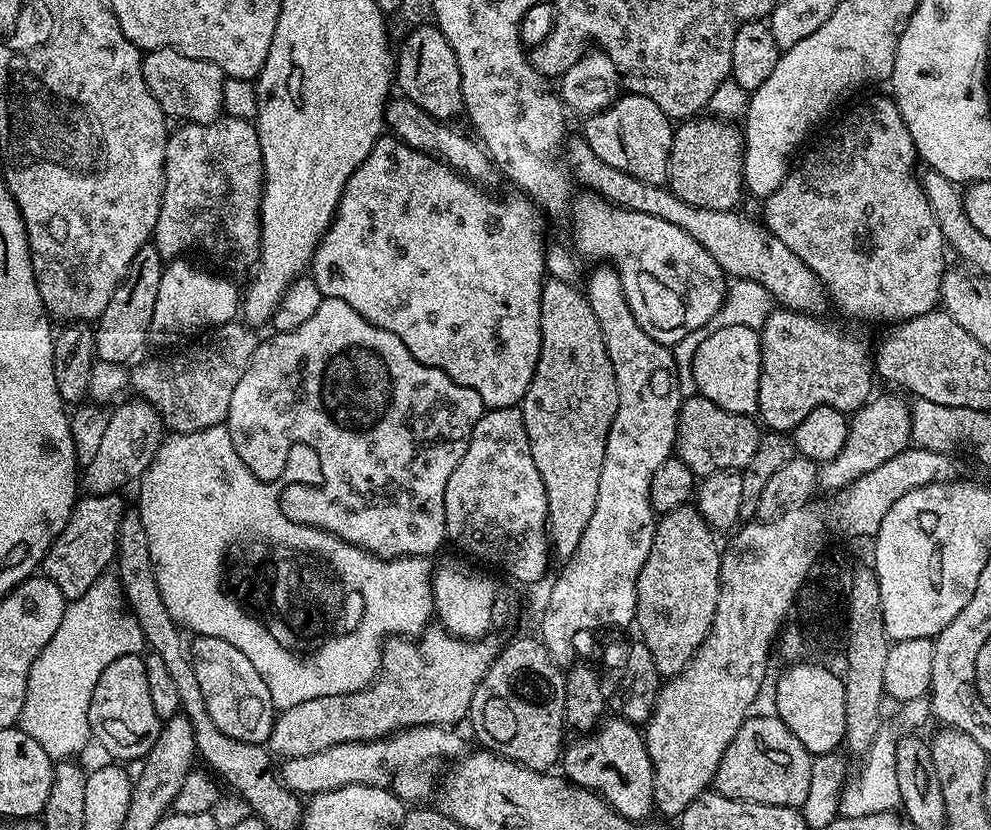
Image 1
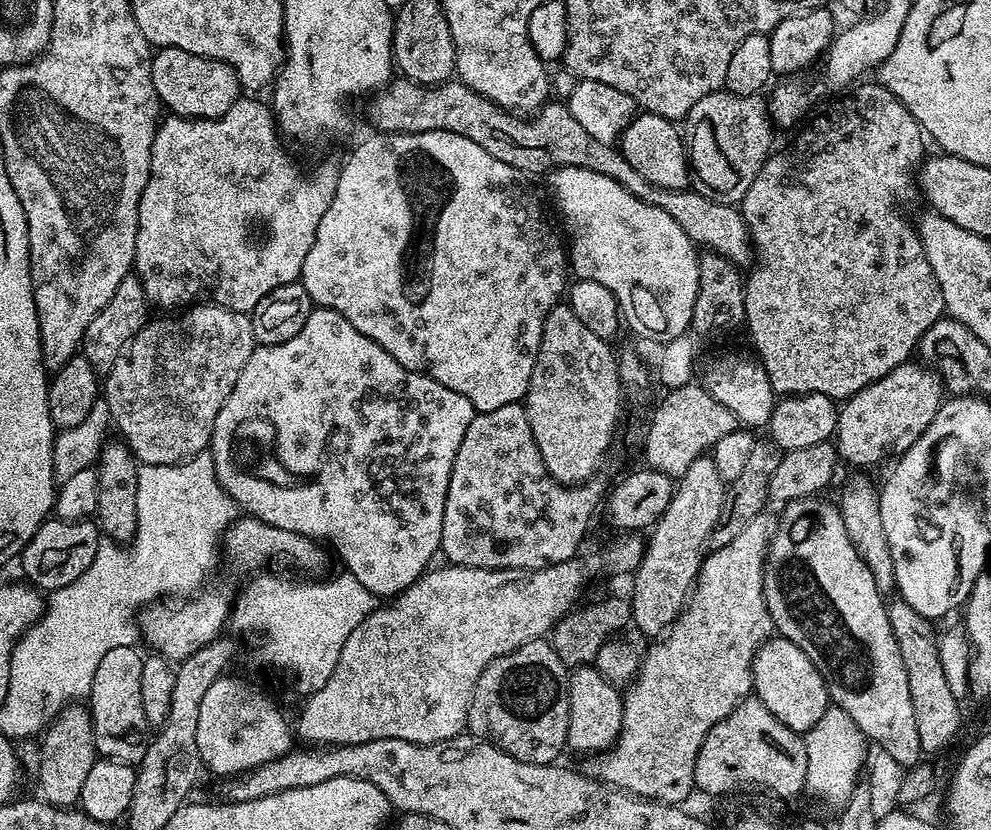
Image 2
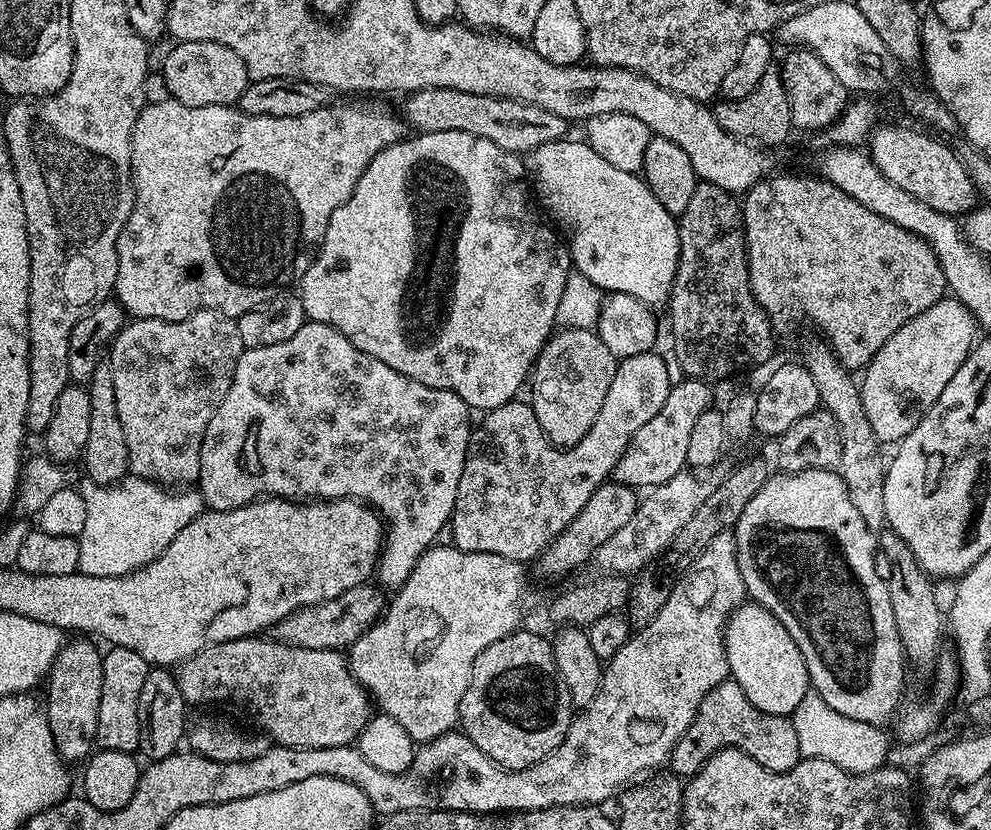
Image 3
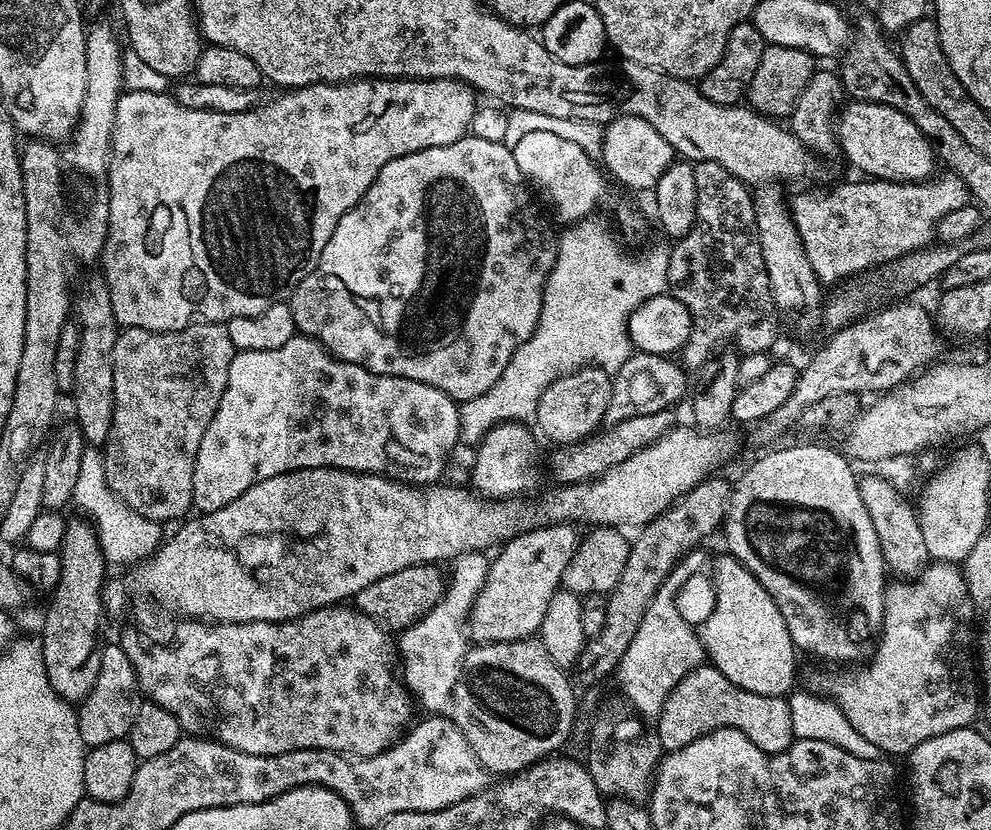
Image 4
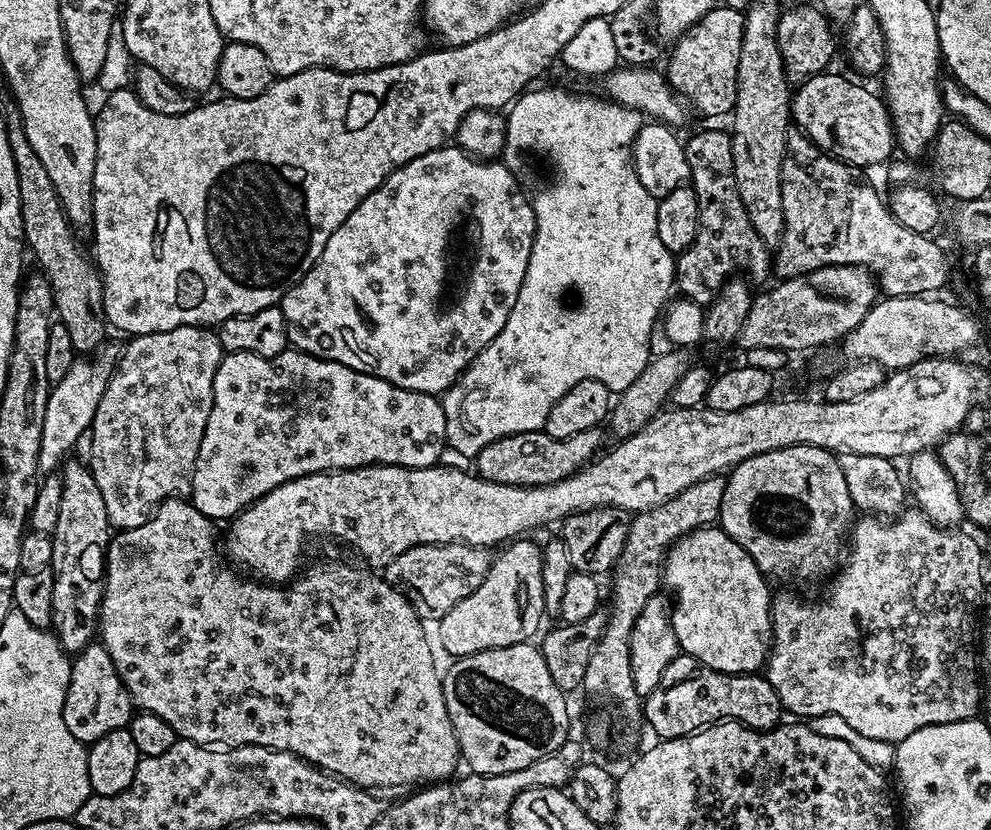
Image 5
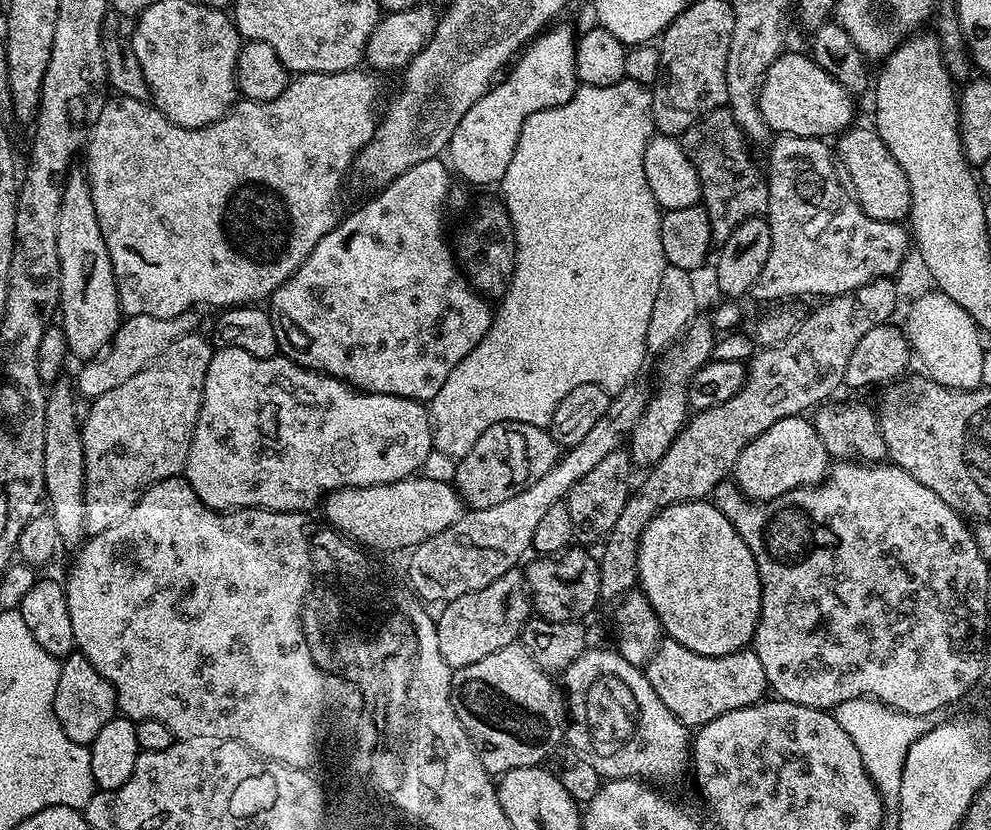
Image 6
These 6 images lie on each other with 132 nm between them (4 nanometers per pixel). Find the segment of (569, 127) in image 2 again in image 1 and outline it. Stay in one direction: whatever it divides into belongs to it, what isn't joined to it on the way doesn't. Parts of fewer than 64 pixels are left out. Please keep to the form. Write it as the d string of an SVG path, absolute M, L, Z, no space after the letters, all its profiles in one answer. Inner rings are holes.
M576 134L573 140L571 137L565 143L562 149L562 160L569 173L579 183L581 180L582 183L593 188L590 190L597 197L603 198L611 202L615 207L627 210L629 213L646 214L650 218L658 218L662 222L670 222L670 226L674 226L677 233L694 238L694 242L698 242L698 246L702 246L702 250L706 250L706 254L710 254L710 258L714 258L714 262L718 262L718 266L724 272L725 277L758 282L765 290L771 293L773 301L777 305L783 306L790 312L820 314L823 313L824 307L829 307L830 297L824 290L824 283L810 270L810 266L806 266L806 262L802 262L802 258L798 258L798 254L794 254L794 250L790 250L790 246L786 246L786 242L778 239L773 232L769 232L763 227L760 227L761 229L758 228L746 217L739 216L739 211L706 210L705 208L690 206L686 202L682 202L665 185L647 184L630 174L622 174L620 170L614 170L614 166L606 166L606 162L602 162L602 158L598 158L598 154L594 154L594 150L590 150L590 146L584 141L583 135L580 134Z

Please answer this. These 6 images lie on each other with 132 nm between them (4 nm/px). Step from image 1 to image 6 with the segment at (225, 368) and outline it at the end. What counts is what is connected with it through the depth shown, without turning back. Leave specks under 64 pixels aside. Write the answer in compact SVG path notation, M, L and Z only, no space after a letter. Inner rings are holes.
M207 335L178 338L134 378L106 390L86 408L80 433L84 447L84 531L110 530L157 480L179 476L188 465L190 442L202 406L206 370L214 348Z

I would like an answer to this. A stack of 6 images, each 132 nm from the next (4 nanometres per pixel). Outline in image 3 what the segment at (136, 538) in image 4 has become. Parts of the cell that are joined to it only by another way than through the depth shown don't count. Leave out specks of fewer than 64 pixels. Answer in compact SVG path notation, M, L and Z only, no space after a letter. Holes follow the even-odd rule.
M131 474L116 484L96 484L90 479L83 481L78 491L86 502L86 526L82 526L80 541L80 567L78 569L87 576L125 576L158 558L174 538L178 538L178 530L182 526L190 526L194 518L205 511L206 505L196 490L169 490L155 480L143 480Z

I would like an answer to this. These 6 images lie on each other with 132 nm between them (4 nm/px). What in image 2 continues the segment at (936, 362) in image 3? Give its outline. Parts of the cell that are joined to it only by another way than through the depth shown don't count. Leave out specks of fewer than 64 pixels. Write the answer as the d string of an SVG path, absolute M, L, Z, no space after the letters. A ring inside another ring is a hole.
M920 362L900 364L839 405L834 437L839 459L848 464L876 464L887 456L899 458L930 426L945 396L945 387L931 368Z

